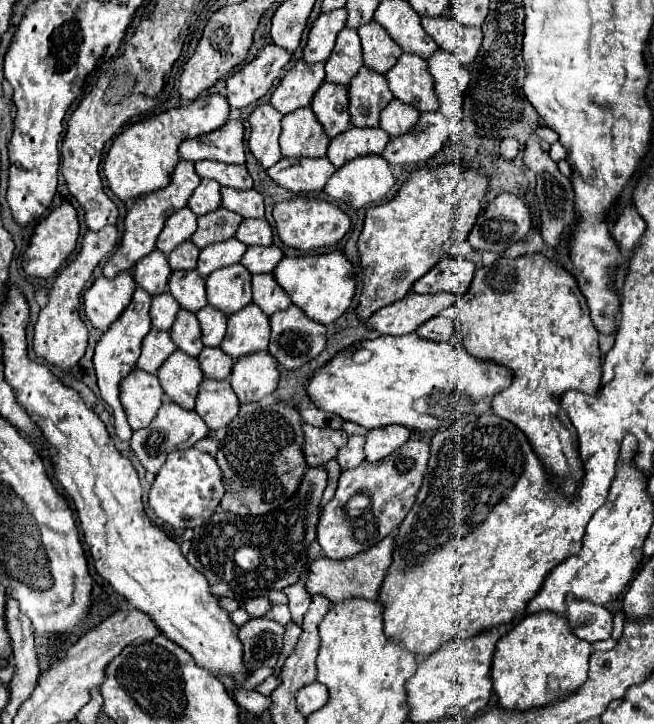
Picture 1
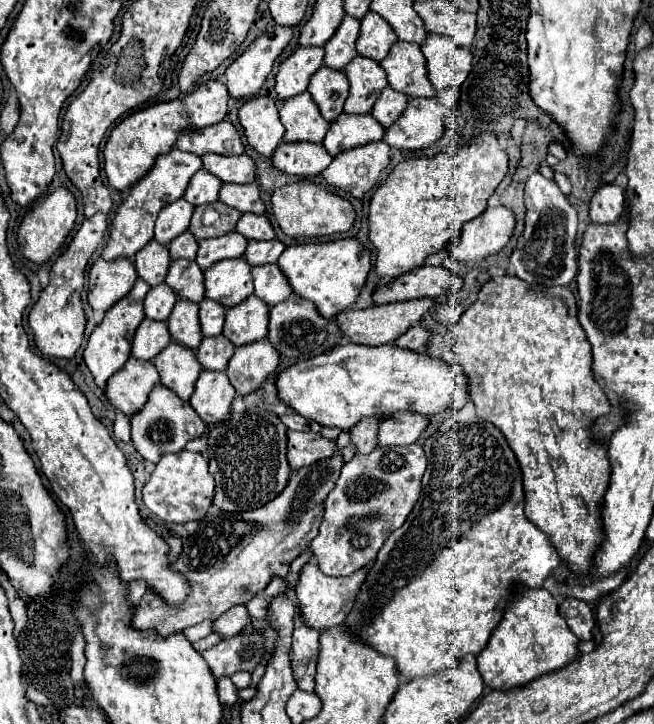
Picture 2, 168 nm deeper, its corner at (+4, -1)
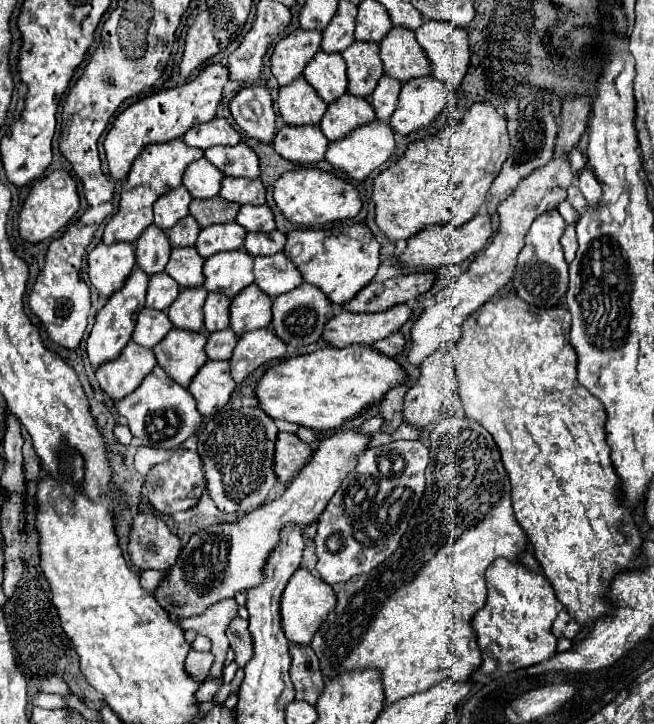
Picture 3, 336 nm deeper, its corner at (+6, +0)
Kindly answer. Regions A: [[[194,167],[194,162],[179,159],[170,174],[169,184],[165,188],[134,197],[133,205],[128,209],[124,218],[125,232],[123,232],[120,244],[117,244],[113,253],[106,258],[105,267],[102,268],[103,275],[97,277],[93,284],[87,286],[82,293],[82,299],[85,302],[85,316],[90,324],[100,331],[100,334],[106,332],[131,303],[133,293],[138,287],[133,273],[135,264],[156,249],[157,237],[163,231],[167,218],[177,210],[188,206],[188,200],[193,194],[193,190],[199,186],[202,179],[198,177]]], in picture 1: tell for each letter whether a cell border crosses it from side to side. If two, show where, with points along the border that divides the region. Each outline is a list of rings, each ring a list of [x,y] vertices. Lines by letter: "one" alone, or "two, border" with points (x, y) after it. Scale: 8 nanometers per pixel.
A: two, border (132, 272), (124, 270), (111, 277), (101, 275)

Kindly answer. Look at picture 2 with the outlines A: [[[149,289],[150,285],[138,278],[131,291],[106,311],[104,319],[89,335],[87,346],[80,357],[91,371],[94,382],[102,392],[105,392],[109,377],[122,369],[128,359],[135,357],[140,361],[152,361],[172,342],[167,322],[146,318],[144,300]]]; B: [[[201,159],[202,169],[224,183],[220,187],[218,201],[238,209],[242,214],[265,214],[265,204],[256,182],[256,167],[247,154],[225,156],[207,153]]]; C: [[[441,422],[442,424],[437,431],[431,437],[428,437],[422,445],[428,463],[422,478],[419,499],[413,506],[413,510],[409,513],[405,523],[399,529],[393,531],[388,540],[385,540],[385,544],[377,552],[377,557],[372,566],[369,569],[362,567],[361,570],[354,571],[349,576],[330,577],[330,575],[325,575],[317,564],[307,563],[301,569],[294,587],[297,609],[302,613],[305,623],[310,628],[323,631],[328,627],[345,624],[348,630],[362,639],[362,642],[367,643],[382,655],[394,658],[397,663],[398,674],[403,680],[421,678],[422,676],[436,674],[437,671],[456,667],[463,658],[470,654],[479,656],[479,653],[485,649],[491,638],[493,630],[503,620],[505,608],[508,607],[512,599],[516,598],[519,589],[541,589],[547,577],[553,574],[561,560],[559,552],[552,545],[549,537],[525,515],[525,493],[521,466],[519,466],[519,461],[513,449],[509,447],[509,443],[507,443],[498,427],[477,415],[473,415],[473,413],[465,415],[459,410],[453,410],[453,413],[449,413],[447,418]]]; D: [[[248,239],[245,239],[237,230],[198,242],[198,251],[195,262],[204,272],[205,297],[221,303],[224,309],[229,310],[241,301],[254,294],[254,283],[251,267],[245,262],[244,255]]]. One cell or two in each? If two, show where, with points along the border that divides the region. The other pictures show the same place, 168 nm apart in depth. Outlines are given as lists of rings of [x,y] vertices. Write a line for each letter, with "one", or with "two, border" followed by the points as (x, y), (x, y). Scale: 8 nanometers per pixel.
A: two, border (146, 318), (136, 327), (132, 337), (132, 356)
B: two, border (255, 182), (247, 184), (226, 182), (224, 184)
C: two, border (369, 569), (353, 601), (352, 608), (345, 616), (344, 623)
D: two, border (242, 256), (214, 262), (203, 271)

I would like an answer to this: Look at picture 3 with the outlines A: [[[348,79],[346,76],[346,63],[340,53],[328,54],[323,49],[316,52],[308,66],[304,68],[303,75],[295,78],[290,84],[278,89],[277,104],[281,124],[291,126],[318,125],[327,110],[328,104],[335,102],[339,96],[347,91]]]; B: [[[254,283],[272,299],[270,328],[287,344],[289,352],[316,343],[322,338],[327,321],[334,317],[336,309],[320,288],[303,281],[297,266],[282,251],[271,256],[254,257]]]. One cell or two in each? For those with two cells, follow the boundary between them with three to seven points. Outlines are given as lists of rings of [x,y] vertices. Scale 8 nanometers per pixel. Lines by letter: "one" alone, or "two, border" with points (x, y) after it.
A: two, border (302, 76), (314, 90), (327, 105)
B: two, border (303, 282), (287, 291), (272, 299)

